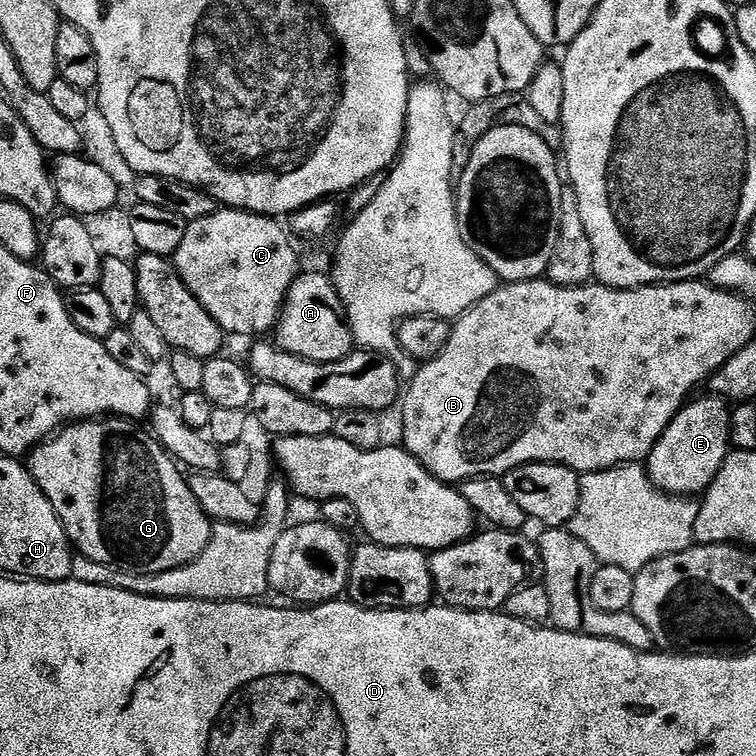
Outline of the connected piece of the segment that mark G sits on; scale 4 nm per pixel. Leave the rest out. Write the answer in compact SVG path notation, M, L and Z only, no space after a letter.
M105 415L103 418L73 422L61 427L51 438L37 444L27 457L26 467L32 473L34 482L38 482L42 494L46 494L50 506L54 506L69 540L72 542L73 549L79 555L93 559L94 562L115 565L119 569L137 572L139 575L156 575L159 572L184 567L198 559L211 540L214 524L202 510L202 506L198 506L198 498L194 498L188 480L186 476L183 476L185 473L182 471L181 465L168 455L168 451L157 442L156 437L152 435L147 427L140 427L144 426L141 426L135 420L126 420L123 416Z

